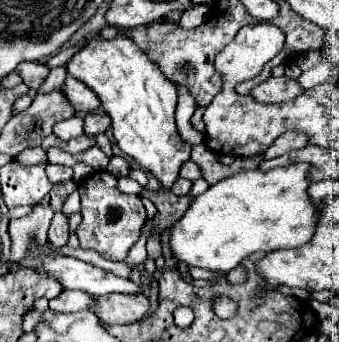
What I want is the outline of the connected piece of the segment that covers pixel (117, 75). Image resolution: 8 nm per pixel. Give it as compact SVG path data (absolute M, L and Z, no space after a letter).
M98 34L90 36L88 44L78 54L74 54L72 60L68 62L68 74L84 82L88 88L92 88L96 96L102 100L102 108L112 118L112 132L120 150L132 156L154 178L158 178L160 188L170 190L180 176L182 164L190 160L190 150L192 150L192 146L186 140L182 140L182 136L178 134L174 122L174 110L176 110L174 82L168 82L162 70L158 70L158 66L154 66L148 54L142 52L128 36L116 36L114 40L102 40Z

